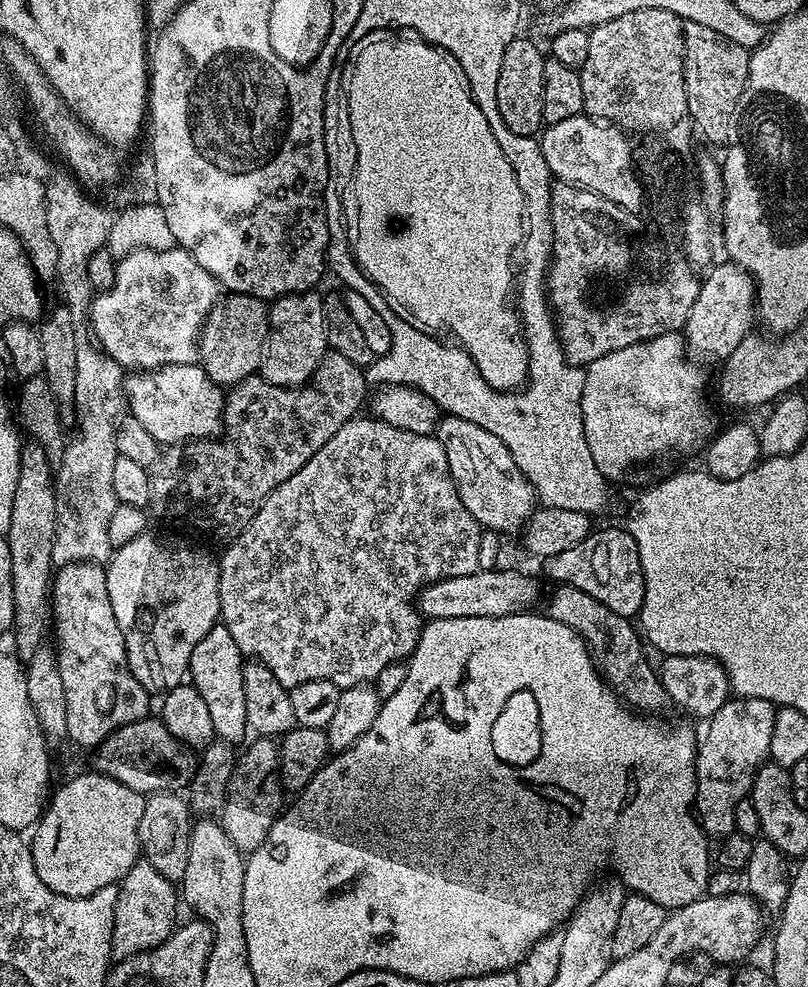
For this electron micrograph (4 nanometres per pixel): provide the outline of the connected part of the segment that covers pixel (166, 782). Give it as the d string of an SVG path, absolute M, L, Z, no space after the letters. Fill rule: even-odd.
M145 718L138 722L123 724L110 734L95 749L95 771L114 778L117 784L130 786L132 792L151 794L153 792L179 793L187 789L196 773L198 756L170 730L159 718Z

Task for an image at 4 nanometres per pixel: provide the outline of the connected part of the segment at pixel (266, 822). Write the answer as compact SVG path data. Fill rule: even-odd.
M256 738L245 752L236 758L236 765L224 796L224 807L218 813L218 821L226 835L241 854L251 854L266 842L270 826L279 818L285 807L285 789L280 783L280 745L272 738Z

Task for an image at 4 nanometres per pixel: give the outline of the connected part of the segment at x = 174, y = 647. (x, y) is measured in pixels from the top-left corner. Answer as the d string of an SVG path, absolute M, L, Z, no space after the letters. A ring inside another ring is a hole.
M145 534L134 538L134 542L126 542L126 546L115 549L106 564L106 590L110 590L110 606L114 606L114 618L118 622L118 630L122 630L122 638L126 642L126 658L134 678L142 682L142 686L150 694L163 694L174 686L182 683L188 676L188 663L190 654L194 654L194 646L210 634L210 630L218 623L220 615L220 566L217 557L211 556L208 552L203 552L200 548L187 548L184 544L179 544L176 540L159 540L153 534Z

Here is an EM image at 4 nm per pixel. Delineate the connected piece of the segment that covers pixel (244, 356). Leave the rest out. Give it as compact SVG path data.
M228 294L213 308L200 334L198 360L215 384L240 384L247 376L257 375L268 343L269 305L256 296Z

